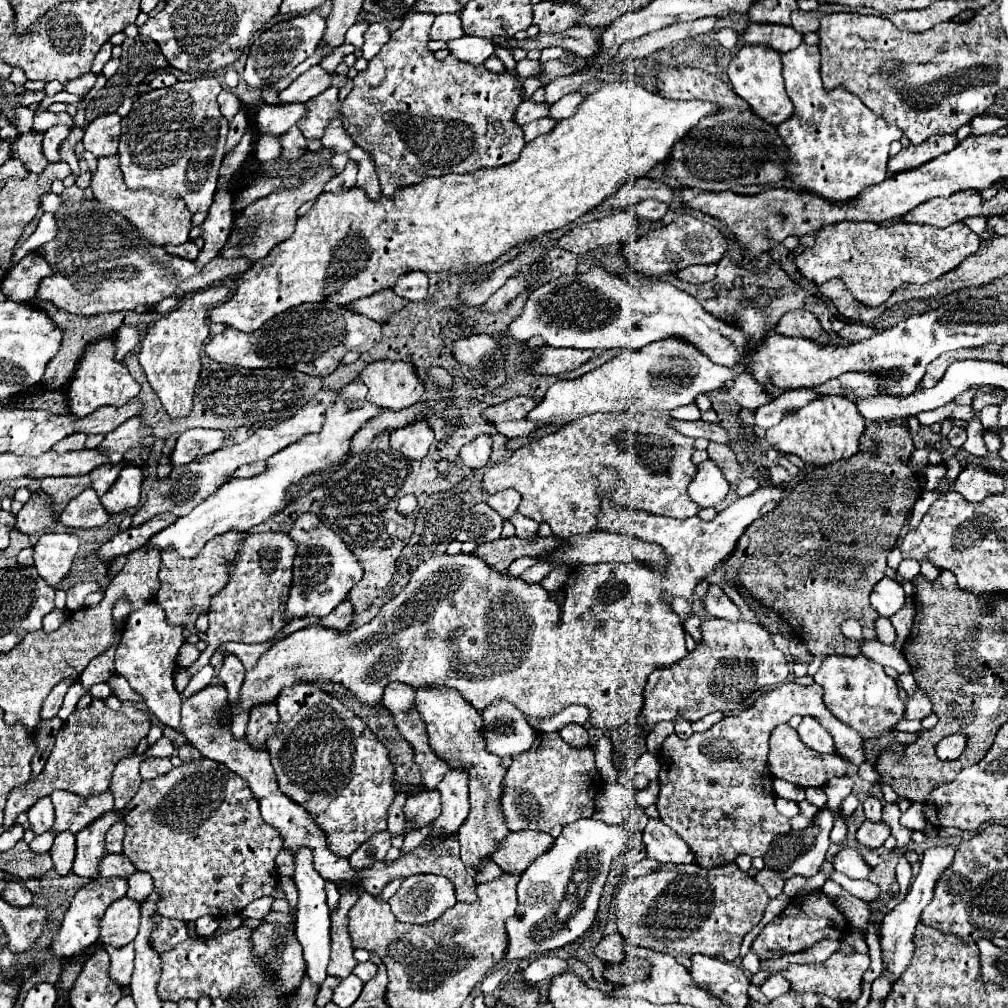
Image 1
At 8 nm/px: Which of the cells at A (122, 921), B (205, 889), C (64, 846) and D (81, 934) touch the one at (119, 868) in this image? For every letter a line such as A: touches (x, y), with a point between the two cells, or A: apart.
A: apart
B: touches (129, 860)
C: apart
D: touches (112, 876)

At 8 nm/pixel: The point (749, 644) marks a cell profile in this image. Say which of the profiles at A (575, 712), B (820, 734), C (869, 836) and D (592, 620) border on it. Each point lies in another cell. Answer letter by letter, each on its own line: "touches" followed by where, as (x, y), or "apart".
A: apart
B: apart
C: apart
D: touches (654, 671)

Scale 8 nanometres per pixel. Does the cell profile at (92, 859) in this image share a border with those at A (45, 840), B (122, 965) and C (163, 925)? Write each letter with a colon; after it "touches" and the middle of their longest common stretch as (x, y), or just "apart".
A: apart
B: apart
C: apart

